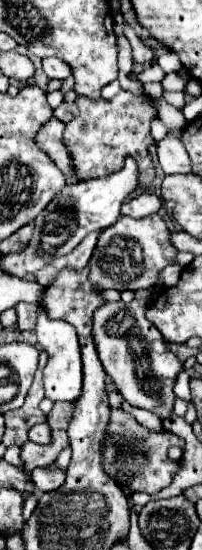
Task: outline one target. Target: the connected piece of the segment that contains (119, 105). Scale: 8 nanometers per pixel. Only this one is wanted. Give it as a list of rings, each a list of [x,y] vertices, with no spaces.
[[[119,90],[119,94],[113,96],[111,100],[79,98],[77,106],[81,114],[67,124],[63,134],[65,144],[75,162],[77,180],[89,180],[89,178],[101,178],[113,174],[123,168],[125,158],[133,156],[141,168],[139,186],[151,184],[155,178],[155,168],[149,156],[149,148],[155,144],[151,136],[151,120],[157,114],[151,100],[127,90]]]

